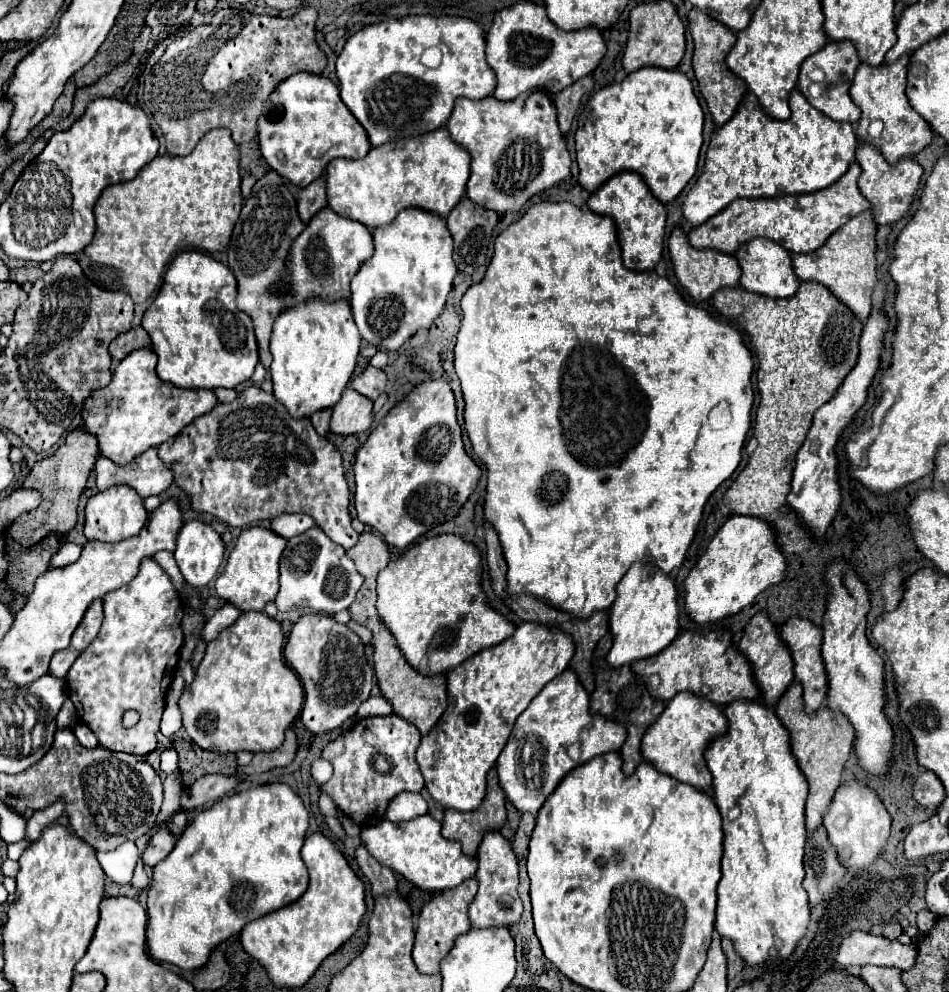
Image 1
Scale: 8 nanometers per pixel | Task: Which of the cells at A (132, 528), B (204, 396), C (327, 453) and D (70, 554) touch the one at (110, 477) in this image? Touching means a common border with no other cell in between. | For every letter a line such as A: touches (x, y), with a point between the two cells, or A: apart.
A: touches (127, 485)
B: touches (130, 461)
C: touches (165, 463)
D: apart

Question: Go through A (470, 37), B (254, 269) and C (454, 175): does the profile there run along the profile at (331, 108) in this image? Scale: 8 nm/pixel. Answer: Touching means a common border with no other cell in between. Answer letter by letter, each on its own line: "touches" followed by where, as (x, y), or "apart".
A: touches (353, 114)
B: touches (278, 174)
C: touches (346, 158)

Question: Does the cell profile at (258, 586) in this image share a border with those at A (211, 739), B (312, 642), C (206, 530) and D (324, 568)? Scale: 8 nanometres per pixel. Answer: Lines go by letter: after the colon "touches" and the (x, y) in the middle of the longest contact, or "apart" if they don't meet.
A: touches (253, 610)
B: apart
C: touches (217, 574)
D: touches (278, 571)

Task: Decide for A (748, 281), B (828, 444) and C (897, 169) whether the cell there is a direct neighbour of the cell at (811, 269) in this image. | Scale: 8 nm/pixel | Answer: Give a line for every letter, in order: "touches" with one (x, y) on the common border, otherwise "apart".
A: touches (793, 268)
B: touches (868, 315)
C: touches (873, 217)

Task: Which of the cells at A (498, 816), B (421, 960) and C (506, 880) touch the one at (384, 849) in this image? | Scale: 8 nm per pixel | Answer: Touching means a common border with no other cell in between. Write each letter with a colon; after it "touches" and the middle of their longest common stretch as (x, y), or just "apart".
A: touches (455, 841)
B: touches (454, 887)
C: touches (477, 866)

